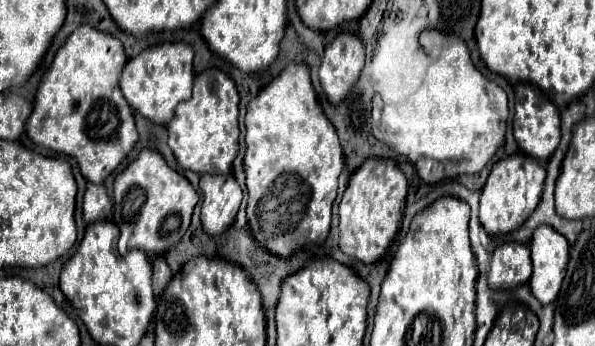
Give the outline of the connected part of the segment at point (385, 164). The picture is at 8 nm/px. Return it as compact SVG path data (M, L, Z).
M369 158L349 178L347 190L339 204L339 246L347 256L361 260L363 264L377 262L391 246L405 208L407 178L389 158Z

